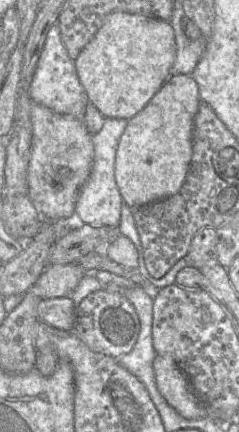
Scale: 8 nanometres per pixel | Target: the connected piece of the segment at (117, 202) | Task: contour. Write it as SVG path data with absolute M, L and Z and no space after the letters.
M105 118L105 122L101 131L92 135L92 142L94 146L92 169L89 178L82 187L77 198L75 206L75 217L77 223L91 225L92 227L106 226L111 228L118 228L119 234L128 237L137 249L138 270L140 274L154 286L161 289L174 284L178 272L188 265L186 259L182 258L160 279L152 277L145 266L143 249L133 216L134 209L130 208L126 203L124 203L115 178L117 149L120 138L127 126L127 123L127 119Z

